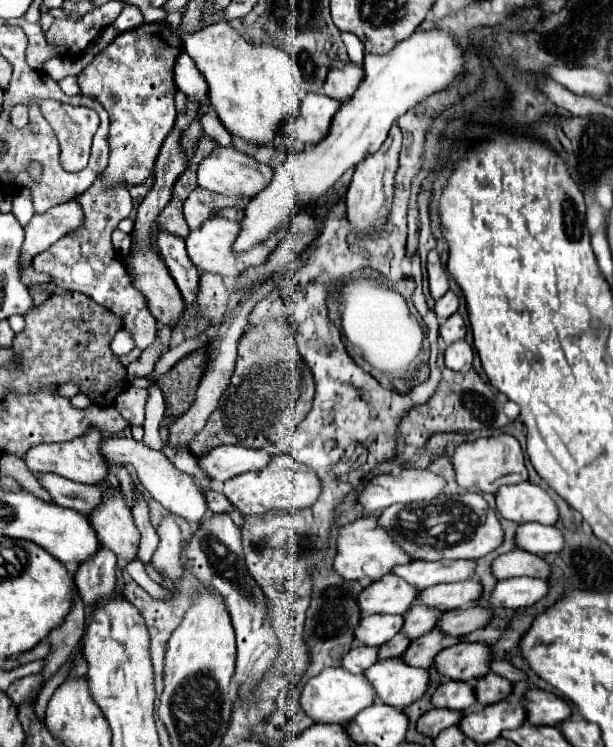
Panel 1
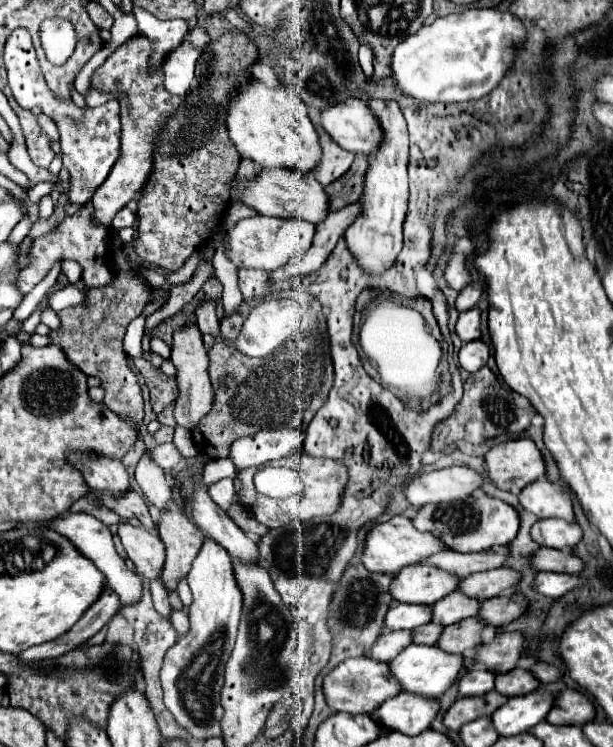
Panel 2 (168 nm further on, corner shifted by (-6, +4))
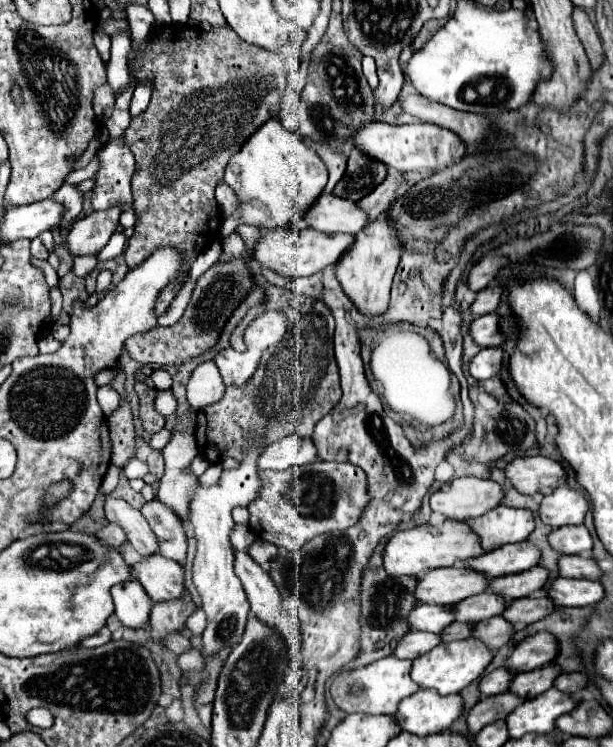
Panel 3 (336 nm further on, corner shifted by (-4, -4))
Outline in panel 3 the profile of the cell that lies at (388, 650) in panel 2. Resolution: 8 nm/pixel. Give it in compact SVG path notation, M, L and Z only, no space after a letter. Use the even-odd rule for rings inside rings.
M409 631L397 645L395 657L399 659L417 659L429 649L441 645L441 635L439 633L421 633L421 631Z

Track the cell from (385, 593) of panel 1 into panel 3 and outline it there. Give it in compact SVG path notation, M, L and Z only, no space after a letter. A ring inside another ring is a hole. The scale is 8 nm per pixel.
M445 567L421 577L415 597L419 603L451 607L471 595L485 593L487 589L489 579L483 573L465 567Z

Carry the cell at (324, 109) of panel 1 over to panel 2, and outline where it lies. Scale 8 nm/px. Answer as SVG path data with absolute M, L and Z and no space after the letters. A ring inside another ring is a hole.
M357 97L321 109L319 125L347 151L363 151L369 155L381 143L379 121L373 117L365 101Z

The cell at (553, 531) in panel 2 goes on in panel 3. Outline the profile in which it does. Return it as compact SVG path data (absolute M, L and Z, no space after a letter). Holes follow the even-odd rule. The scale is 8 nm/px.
M585 525L559 527L549 535L549 543L563 555L591 555L593 539Z

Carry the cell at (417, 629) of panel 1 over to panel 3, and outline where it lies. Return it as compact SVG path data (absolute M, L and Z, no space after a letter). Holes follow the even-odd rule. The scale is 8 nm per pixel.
M481 593L481 595L473 595L467 597L465 601L457 603L453 607L455 613L455 621L471 621L471 623L479 623L483 619L501 615L507 607L507 599L505 597L497 597L497 593Z

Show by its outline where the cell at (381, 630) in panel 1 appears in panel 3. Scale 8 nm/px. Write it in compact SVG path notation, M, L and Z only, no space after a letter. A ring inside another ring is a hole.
M417 605L409 615L411 629L417 631L429 631L429 633L441 633L445 625L453 623L453 611L451 607L437 607L437 605Z

